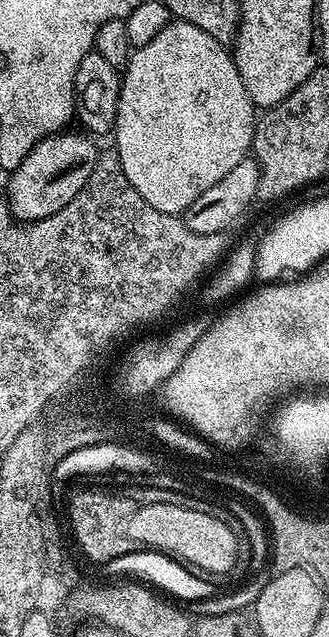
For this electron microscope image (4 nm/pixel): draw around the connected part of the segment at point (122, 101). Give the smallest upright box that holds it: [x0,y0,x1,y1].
[113,20,257,216]

